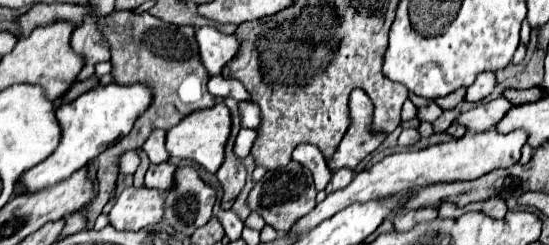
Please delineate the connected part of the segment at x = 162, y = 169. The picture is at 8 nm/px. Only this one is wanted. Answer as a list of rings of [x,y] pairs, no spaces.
[[[170,163],[150,165],[146,171],[146,177],[144,177],[144,185],[166,191],[166,189],[170,189],[170,185],[174,181],[174,171],[176,171],[176,165],[170,165]]]

